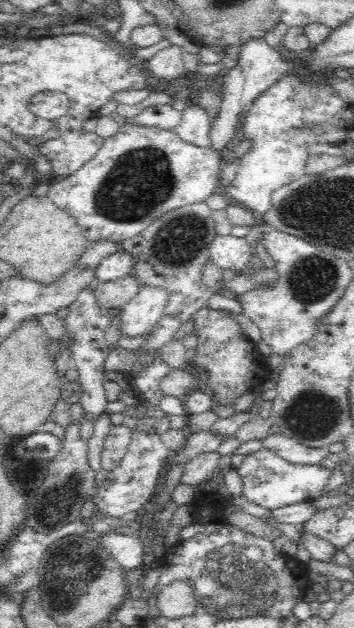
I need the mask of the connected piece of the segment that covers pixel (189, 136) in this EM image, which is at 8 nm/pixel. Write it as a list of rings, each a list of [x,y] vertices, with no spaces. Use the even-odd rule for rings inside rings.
[[[182,104],[181,123],[177,124],[172,130],[185,143],[195,144],[199,147],[211,149],[209,130],[212,122],[209,120],[207,111],[198,104]]]

